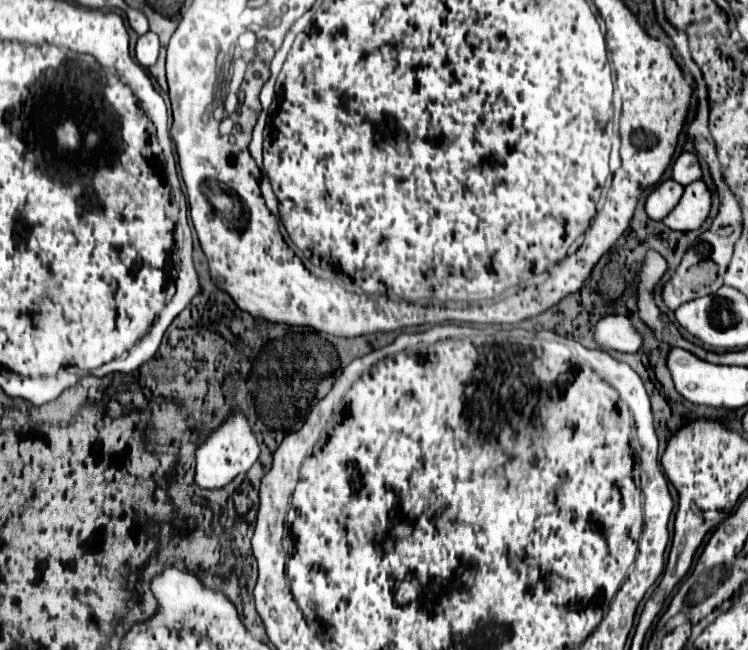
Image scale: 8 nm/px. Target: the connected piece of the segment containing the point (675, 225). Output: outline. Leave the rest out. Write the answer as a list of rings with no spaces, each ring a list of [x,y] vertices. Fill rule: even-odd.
[[[696,180],[684,186],[684,196],[676,204],[676,208],[662,220],[670,230],[698,230],[710,212],[710,192],[702,180]]]

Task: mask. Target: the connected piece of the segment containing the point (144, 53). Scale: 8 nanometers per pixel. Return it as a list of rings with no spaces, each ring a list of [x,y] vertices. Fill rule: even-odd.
[[[146,32],[144,36],[138,38],[136,42],[136,60],[140,62],[140,66],[148,68],[156,62],[158,58],[158,50],[160,50],[160,42],[158,36],[154,32]]]

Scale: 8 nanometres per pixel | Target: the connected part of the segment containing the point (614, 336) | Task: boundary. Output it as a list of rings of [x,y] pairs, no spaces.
[[[604,316],[594,328],[594,340],[600,348],[616,352],[636,352],[642,344],[642,336],[626,316]]]

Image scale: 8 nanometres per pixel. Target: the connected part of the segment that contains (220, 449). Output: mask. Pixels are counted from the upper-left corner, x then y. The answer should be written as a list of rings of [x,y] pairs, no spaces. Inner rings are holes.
[[[234,410],[218,428],[210,430],[204,442],[196,448],[196,484],[200,488],[224,488],[230,484],[238,474],[246,474],[258,460],[260,446],[254,436],[254,430],[244,412]]]

